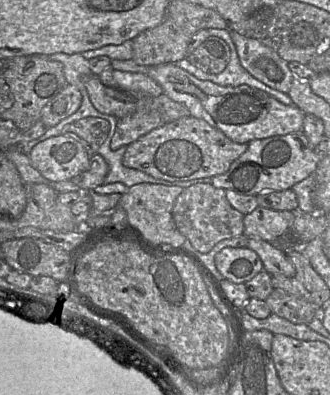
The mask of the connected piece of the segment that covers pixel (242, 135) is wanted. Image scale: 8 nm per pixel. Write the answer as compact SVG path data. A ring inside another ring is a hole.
M175 63L151 66L146 74L163 89L163 94L185 105L191 116L207 121L236 143L287 135L303 131L305 113L294 105L285 105L264 91L248 85L221 86L200 80Z

